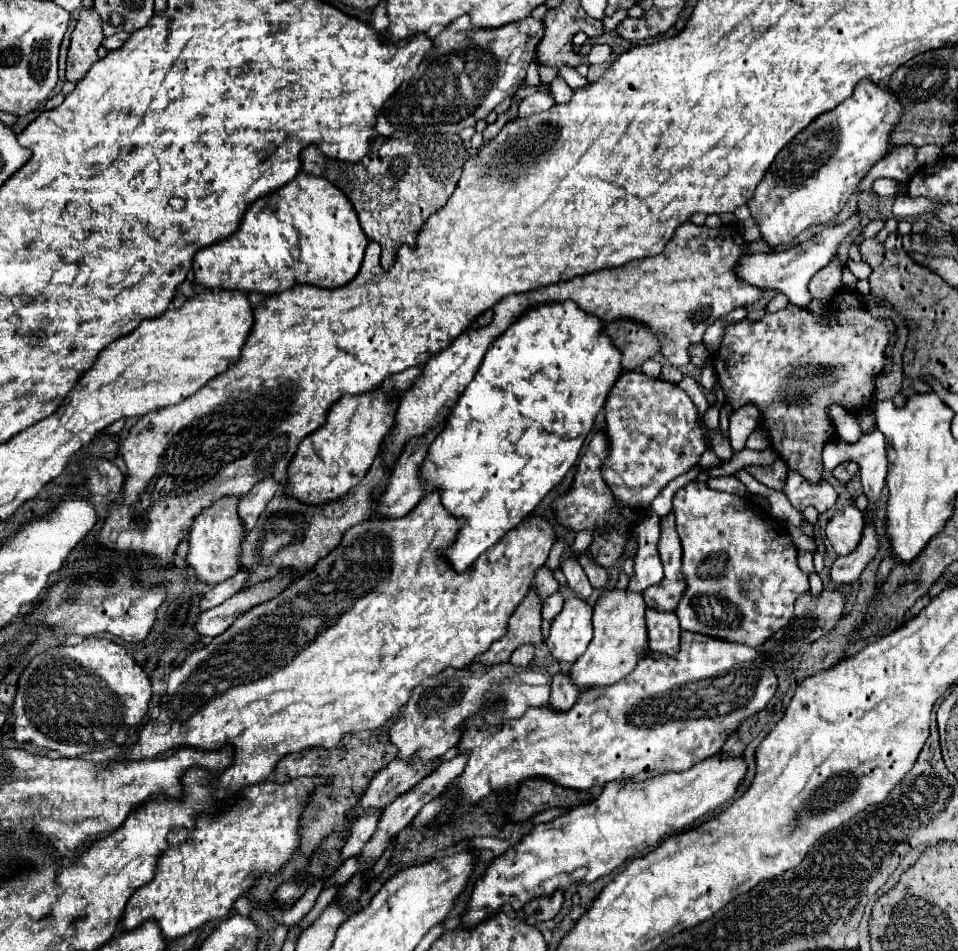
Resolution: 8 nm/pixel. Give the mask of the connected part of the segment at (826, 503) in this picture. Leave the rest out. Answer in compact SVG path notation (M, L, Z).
M788 468L788 476L784 480L782 492L788 496L788 500L792 502L792 506L796 510L814 506L820 514L826 512L828 508L832 508L838 498L836 490L830 486L828 480L820 478L816 484L812 484L800 472L796 472L792 468Z

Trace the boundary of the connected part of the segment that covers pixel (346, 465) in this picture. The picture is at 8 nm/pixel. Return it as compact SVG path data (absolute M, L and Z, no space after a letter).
M380 388L368 392L366 396L344 396L344 400L338 400L330 408L326 424L300 442L296 456L288 466L286 496L292 496L308 506L322 506L346 496L350 488L364 478L376 458L380 442L394 424L394 408L396 406L386 400Z

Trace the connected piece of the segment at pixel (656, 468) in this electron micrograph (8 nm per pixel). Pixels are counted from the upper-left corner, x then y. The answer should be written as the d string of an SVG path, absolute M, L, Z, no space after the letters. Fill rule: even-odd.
M628 370L612 388L604 410L608 458L602 466L602 478L624 506L650 506L660 490L696 466L706 450L714 450L722 462L734 456L730 438L720 428L708 428L690 396L674 382Z

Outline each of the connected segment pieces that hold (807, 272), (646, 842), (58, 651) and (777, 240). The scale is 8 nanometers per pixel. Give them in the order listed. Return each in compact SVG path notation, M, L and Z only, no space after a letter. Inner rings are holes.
M856 210L846 222L842 224L836 224L836 226L824 226L818 234L814 234L810 240L806 242L800 242L796 246L790 246L788 250L782 250L782 252L774 252L774 254L750 254L750 256L744 256L740 260L740 266L738 266L738 274L748 282L748 284L754 284L762 290L780 290L782 294L788 296L790 304L798 306L798 308L806 308L810 304L810 294L808 294L808 282L810 278L822 270L824 266L828 266L836 254L838 254L838 248L840 244L852 234L854 228L860 226L860 210Z
M720 754L694 764L690 770L684 772L658 772L658 770L644 770L634 778L610 782L604 786L602 794L580 808L570 810L568 814L534 826L518 844L508 848L502 856L496 856L494 862L488 866L482 880L476 882L476 888L472 892L472 900L466 908L466 916L462 918L464 926L474 926L500 910L504 904L510 904L514 910L520 910L528 900L538 896L548 896L556 888L566 888L572 882L594 882L600 876L610 874L616 870L622 862L628 858L634 858L636 854L654 848L660 840L682 832L692 826L694 820L702 818L710 810L718 808L726 800L732 798L738 784L742 782L746 774L746 764L742 758L730 758L724 760Z
M84 638L76 646L56 646L56 648L50 648L50 650L46 650L44 654L40 654L36 658L32 658L30 664L24 668L24 672L20 674L18 694L16 694L16 700L14 700L14 716L16 716L16 720L14 720L14 738L20 744L28 742L28 744L34 744L34 746L56 750L66 758L76 758L76 756L82 756L82 754L88 754L88 752L94 752L94 750L106 750L106 748L112 748L112 746L126 746L126 744L132 744L132 742L138 740L138 728L140 728L140 722L144 720L144 716L148 712L150 696L152 696L152 688L150 688L148 676L136 664L136 660L122 646L118 646L116 642L106 640L106 638Z
M860 80L848 100L840 102L834 110L820 114L802 132L798 132L786 144L786 148L780 150L772 162L772 168L768 168L764 180L758 184L754 198L748 202L752 216L760 224L762 236L774 246L790 244L802 230L834 220L848 202L850 194L856 192L856 186L870 172L870 168L886 156L888 132L896 128L896 120L900 120L900 104L896 104L896 96L892 96L882 82Z

